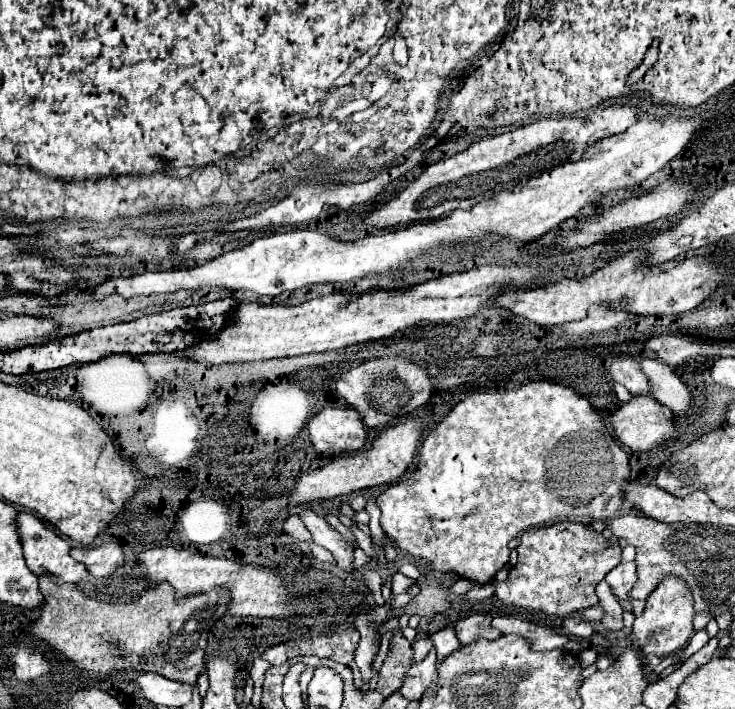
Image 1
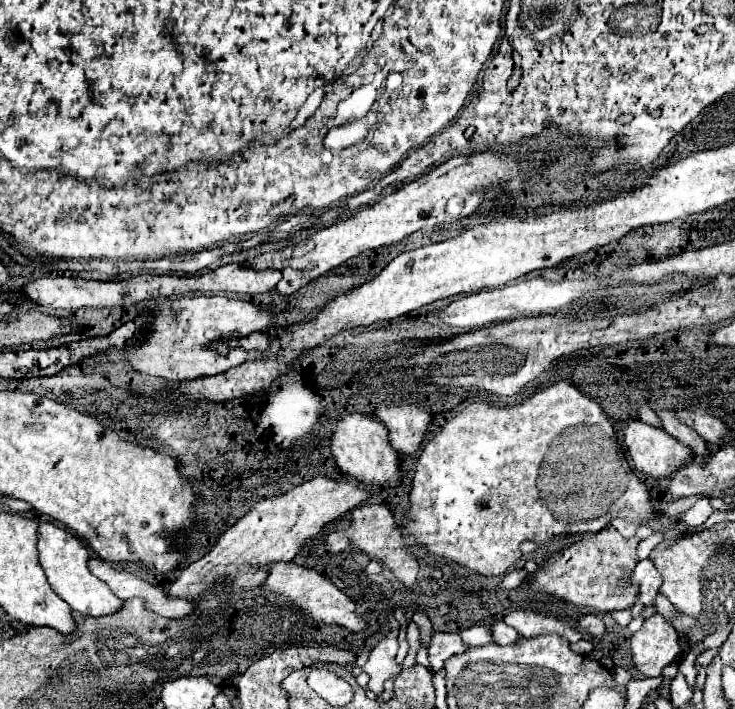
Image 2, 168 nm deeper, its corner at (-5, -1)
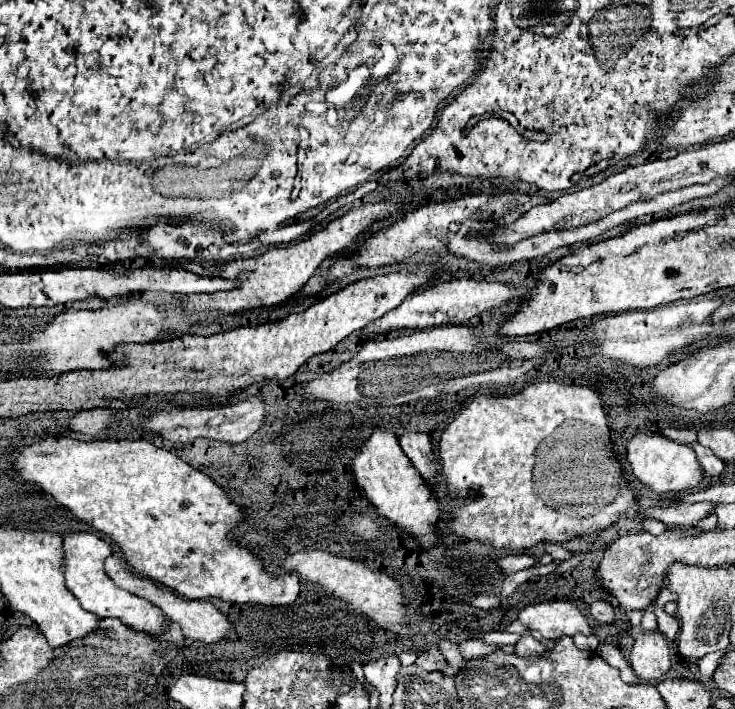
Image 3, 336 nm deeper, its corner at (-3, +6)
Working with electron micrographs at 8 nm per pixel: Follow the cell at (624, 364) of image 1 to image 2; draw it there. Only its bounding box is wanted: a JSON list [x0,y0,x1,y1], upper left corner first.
[657,410,709,456]

